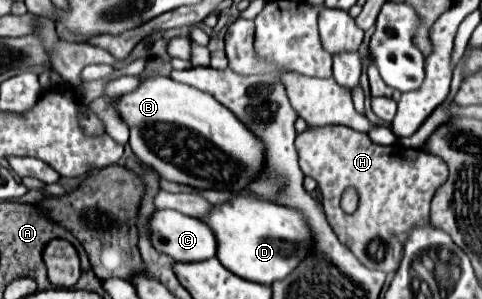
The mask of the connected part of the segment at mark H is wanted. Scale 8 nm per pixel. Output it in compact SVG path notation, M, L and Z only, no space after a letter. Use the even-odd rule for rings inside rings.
M347 126L307 128L305 132L297 134L295 146L299 152L301 170L305 176L311 176L321 190L321 204L325 208L327 222L331 224L339 242L347 246L363 266L381 272L395 272L403 258L403 244L407 242L411 228L417 224L429 224L429 204L435 190L443 184L443 180L447 180L447 164L443 164L439 156L431 156L423 150L403 148L399 142L391 146L375 144L367 134L351 130ZM347 188L355 188L359 194L359 206L353 214L345 214L339 206L341 194Z

